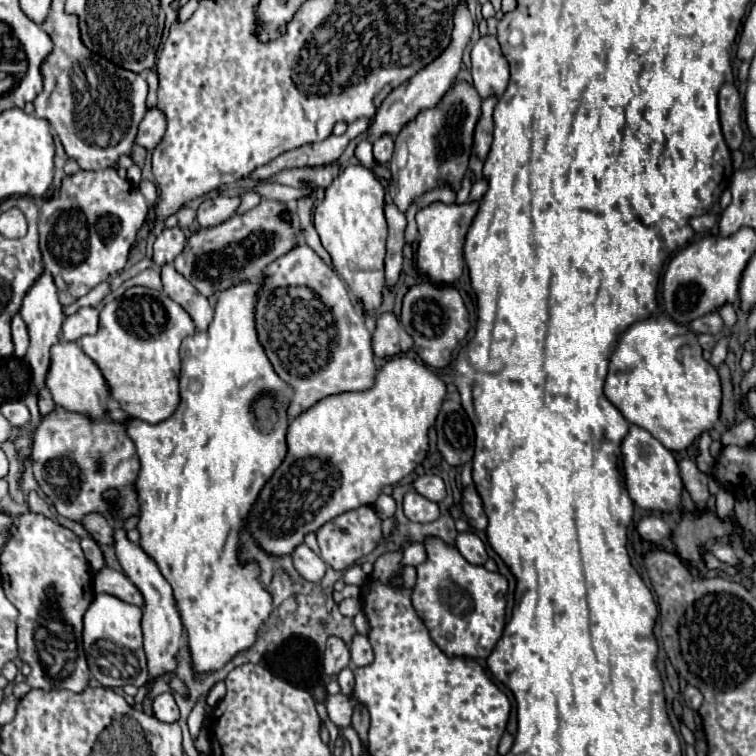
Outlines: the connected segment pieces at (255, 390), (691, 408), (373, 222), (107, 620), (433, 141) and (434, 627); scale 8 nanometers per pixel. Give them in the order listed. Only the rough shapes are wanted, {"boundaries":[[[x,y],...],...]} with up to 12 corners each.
{"boundaries":[[[261,282],[181,342],[181,402],[127,420],[141,548],[199,676],[253,646],[271,596],[237,534],[287,454]],[[631,324],[605,396],[681,452],[719,420],[721,382],[695,332]],[[349,164],[315,228],[375,318],[385,286],[385,188]],[[97,594],[83,646],[105,688],[147,682],[141,608]],[[453,82],[437,106],[395,136],[389,194],[401,212],[417,194],[461,188],[481,98]],[[425,538],[411,602],[443,654],[487,658],[507,578]]]}

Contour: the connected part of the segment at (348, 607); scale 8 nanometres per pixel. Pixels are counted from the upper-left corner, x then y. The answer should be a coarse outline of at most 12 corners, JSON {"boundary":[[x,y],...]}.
{"boundary":[[348,598],[339,604],[343,616],[353,618],[353,610],[361,608],[359,598]]}

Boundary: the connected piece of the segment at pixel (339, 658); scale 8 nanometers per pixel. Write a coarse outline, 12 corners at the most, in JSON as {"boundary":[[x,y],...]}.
{"boundary":[[339,636],[327,638],[325,674],[335,676],[349,666],[347,644]]}

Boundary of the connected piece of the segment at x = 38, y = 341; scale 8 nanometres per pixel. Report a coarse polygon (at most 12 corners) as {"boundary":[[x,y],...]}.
{"boundary":[[45,272],[19,314],[31,336],[26,357],[38,391],[45,390],[49,350],[65,318]]}

